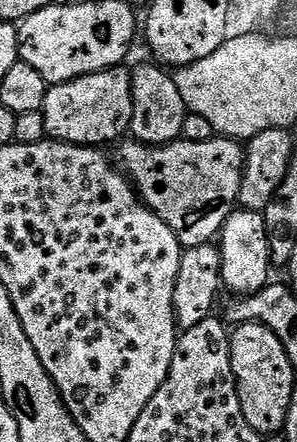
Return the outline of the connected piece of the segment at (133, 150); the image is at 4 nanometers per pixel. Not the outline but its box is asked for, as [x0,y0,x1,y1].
[119,135,244,249]

